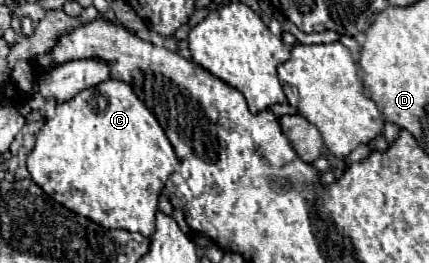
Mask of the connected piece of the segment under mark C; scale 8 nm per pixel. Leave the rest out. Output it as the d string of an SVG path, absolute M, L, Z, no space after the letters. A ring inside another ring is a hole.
M107 79L95 87L83 89L73 99L57 105L55 117L47 119L37 133L37 143L27 157L27 169L33 181L57 203L65 205L77 215L83 215L105 229L125 229L135 231L145 237L155 233L155 213L159 203L159 193L167 177L177 171L177 157L169 145L165 131L141 105L139 97L117 79Z

